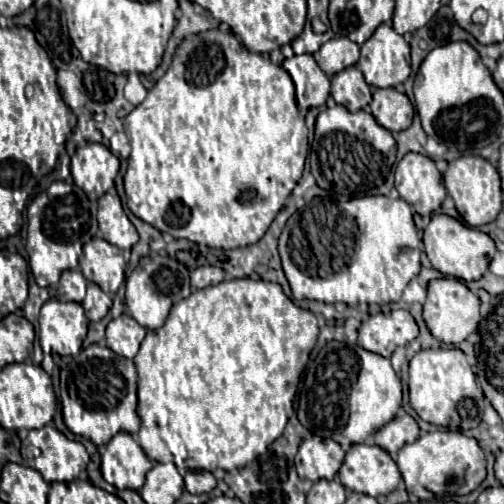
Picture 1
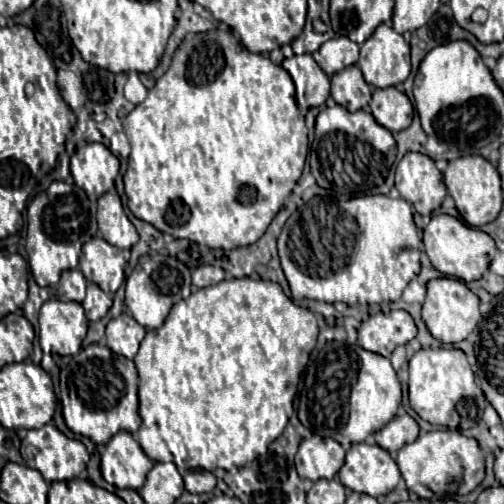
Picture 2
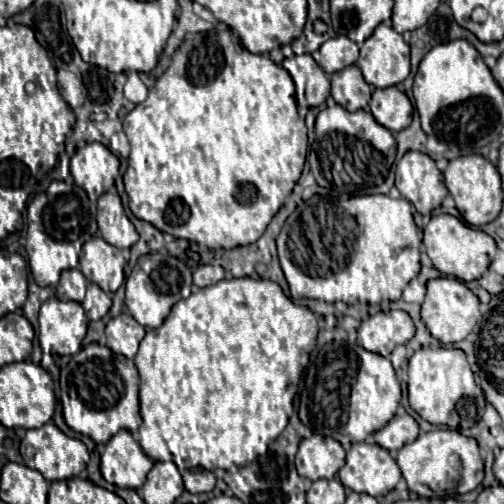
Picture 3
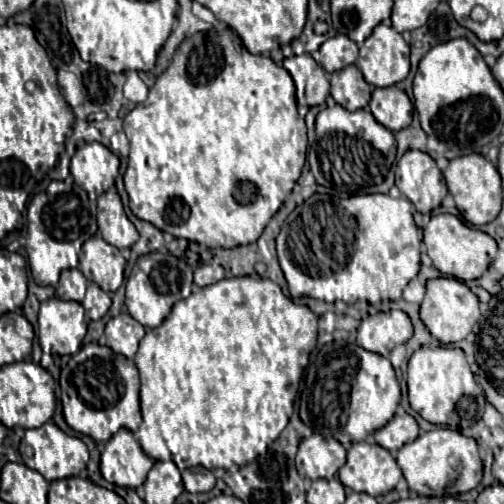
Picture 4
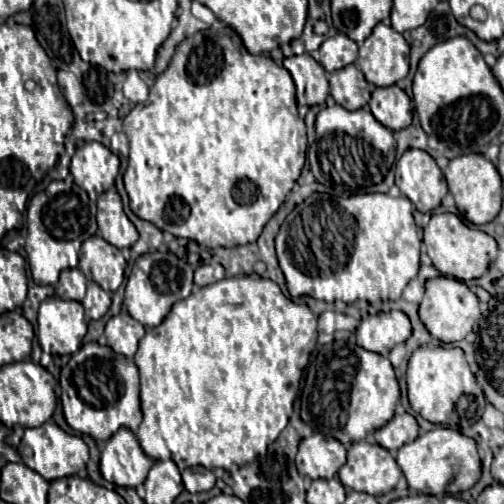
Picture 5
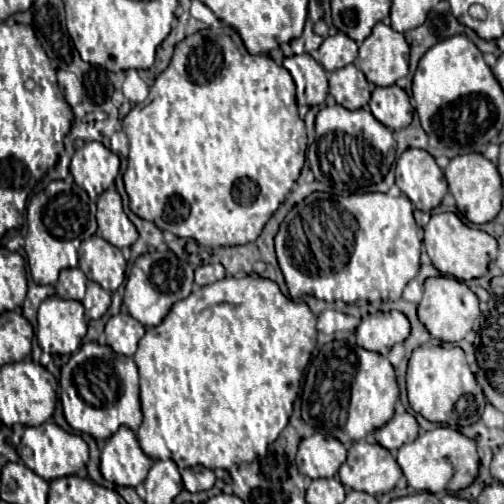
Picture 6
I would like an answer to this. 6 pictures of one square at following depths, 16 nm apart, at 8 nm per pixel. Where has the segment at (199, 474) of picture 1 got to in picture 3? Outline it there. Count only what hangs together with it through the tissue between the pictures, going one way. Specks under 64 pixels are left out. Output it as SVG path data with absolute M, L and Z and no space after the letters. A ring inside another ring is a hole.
M196 468L196 470L186 470L182 474L184 478L184 486L188 492L192 494L202 494L202 492L212 492L216 486L216 478L212 472Z

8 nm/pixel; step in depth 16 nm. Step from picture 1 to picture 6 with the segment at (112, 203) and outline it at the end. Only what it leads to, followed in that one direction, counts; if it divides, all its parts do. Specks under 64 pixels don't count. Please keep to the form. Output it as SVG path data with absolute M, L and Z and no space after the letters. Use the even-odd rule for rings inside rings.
M108 190L98 196L96 220L102 238L116 248L132 246L138 240L138 232L134 224L128 220L128 216L124 214L122 200L116 190Z

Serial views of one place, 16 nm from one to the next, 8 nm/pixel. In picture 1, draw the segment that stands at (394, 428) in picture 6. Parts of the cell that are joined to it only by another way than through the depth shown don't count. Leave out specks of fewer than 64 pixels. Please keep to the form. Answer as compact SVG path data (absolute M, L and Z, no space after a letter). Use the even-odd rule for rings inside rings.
M402 414L398 418L394 418L392 422L388 422L384 428L380 428L380 432L374 434L376 444L380 448L384 448L388 454L396 454L404 444L412 444L418 440L418 424L412 416Z

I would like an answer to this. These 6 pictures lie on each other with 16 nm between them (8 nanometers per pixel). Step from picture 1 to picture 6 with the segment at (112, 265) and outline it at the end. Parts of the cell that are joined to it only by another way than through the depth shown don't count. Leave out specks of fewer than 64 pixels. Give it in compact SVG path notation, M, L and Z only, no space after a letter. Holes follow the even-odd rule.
M98 234L84 240L80 246L80 270L92 278L96 284L100 284L106 292L114 292L124 282L124 270L126 260L122 252L108 244Z

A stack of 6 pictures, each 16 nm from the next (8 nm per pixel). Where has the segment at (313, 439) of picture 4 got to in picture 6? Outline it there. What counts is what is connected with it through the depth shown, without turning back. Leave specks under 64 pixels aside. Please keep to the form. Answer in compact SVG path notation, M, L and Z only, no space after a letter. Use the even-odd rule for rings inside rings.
M312 434L300 442L296 464L302 476L332 478L346 460L346 448L332 436Z

